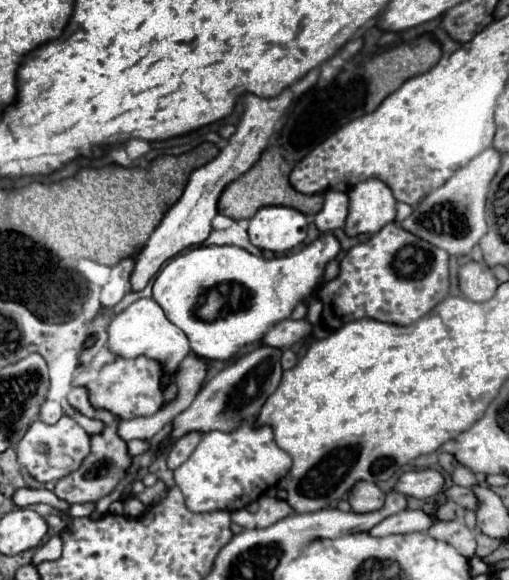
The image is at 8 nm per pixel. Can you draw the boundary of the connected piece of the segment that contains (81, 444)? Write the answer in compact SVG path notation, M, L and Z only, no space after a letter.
M62 416L62 420L54 426L48 426L44 422L32 422L30 430L18 444L18 460L22 466L28 468L28 472L38 482L50 482L60 480L68 476L72 470L80 468L80 462L90 454L90 436L84 432L82 426L78 426L72 418Z

